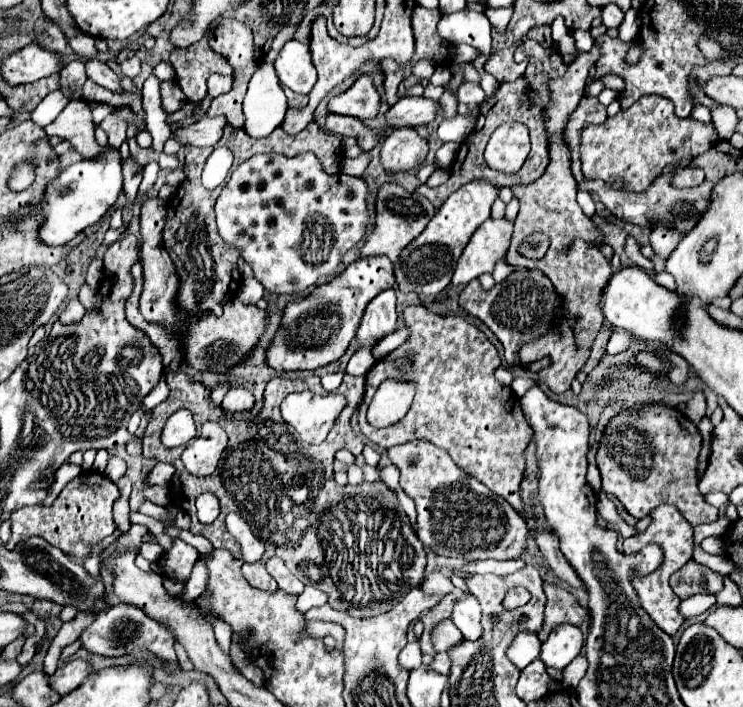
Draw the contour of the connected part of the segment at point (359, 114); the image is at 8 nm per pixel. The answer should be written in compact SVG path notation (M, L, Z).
M361 76L347 92L339 94L329 102L329 112L355 116L361 120L375 118L379 112L379 94L371 84L369 76Z

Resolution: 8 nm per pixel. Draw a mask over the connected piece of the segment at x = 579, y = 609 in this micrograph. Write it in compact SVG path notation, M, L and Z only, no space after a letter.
M548 583L543 584L544 592L547 592L547 606L545 606L545 624L539 632L539 640L543 642L547 638L547 634L559 626L561 622L573 624L573 626L581 626L583 622L591 620L589 608L587 606L579 606L577 598L573 598L571 592L559 586L549 586Z

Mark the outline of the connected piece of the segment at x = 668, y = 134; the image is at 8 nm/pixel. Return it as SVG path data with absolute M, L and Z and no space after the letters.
M641 96L633 106L621 110L603 124L589 124L581 128L579 156L585 178L601 178L609 186L625 192L645 192L657 176L663 174L667 164L691 160L705 154L717 142L715 124L679 118L673 112L673 102L665 96Z

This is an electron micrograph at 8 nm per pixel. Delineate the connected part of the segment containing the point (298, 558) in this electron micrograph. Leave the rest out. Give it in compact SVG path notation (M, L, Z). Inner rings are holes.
M139 262L131 268L131 276L133 276L133 292L125 304L127 320L133 326L141 328L159 348L169 376L167 378L169 396L153 410L153 416L143 436L143 454L153 456L159 462L175 464L177 474L171 482L169 498L173 492L173 504L181 506L191 514L193 522L189 530L193 534L205 536L213 544L213 548L225 548L235 558L241 558L241 548L237 540L225 528L225 516L229 512L237 512L251 526L251 532L265 544L265 554L259 562L241 566L245 580L259 590L277 588L277 582L265 570L265 562L271 556L279 556L285 562L285 566L291 568L291 572L303 584L315 586L325 594L329 594L329 606L343 610L349 616L377 616L393 608L397 602L401 602L405 592L417 588L423 582L427 554L425 546L419 542L419 538L411 528L409 516L399 506L397 494L385 482L363 482L359 486L343 486L345 492L341 492L341 486L333 480L333 474L329 472L329 458L335 460L337 450L345 448L351 450L353 454L361 454L363 442L351 434L349 418L365 394L365 378L351 378L345 374L343 384L339 386L339 394L345 396L347 406L343 408L341 416L335 420L333 430L329 432L329 440L319 446L309 446L309 450L293 450L293 436L287 432L285 420L281 420L279 400L283 400L291 392L321 390L319 376L309 376L303 380L285 378L285 376L271 378L265 388L263 402L257 404L253 412L237 416L221 412L221 408L209 400L209 390L201 382L195 382L193 378L181 372L179 368L181 350L177 348L177 340L173 340L173 336L165 336L165 328L157 328L157 324L141 320L139 294L143 286L143 270ZM181 408L193 412L195 424L205 424L209 420L219 422L229 436L227 452L223 454L217 470L211 476L195 478L185 470L181 462L183 446L165 448L161 444L161 430L167 420L157 422L153 418L169 418ZM203 492L215 494L221 502L221 514L209 526L197 520L197 510L195 510L195 500ZM287 498L291 500L289 514L287 514ZM397 542L399 542L399 556L395 556Z

